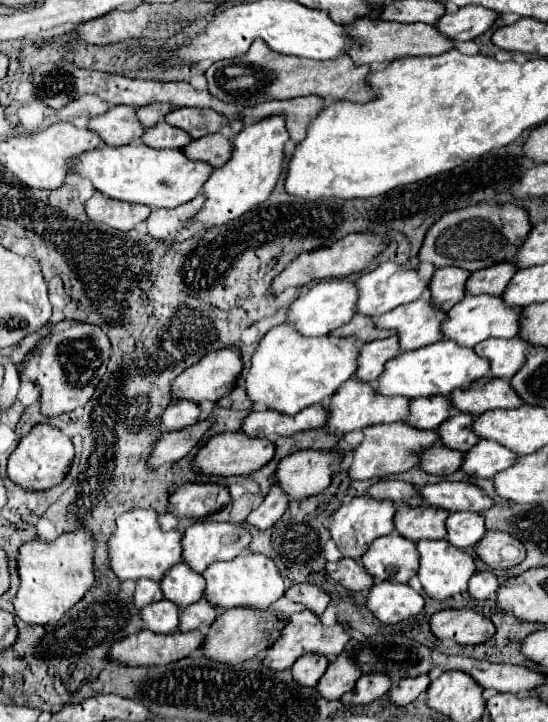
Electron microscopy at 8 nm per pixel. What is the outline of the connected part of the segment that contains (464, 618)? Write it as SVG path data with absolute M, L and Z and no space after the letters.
M445 609L431 617L431 631L439 639L453 639L459 645L479 645L495 635L495 625L471 609Z

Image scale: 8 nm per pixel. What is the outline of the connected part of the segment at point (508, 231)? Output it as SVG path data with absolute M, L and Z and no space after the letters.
M485 201L455 209L445 213L429 231L419 251L419 261L429 261L435 267L463 267L469 271L479 271L483 267L491 267L499 261L511 261L527 239L531 231L529 215L523 207L513 203L503 205L489 205Z

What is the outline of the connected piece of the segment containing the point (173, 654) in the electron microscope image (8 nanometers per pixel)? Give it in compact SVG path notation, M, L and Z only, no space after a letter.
M143 629L117 641L111 647L111 655L113 661L119 661L123 665L167 665L189 657L193 651L203 647L203 641L203 631L177 631L161 635Z

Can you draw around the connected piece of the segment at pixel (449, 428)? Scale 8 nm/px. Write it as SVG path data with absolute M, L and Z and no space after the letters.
M453 411L451 417L439 427L439 435L441 435L441 443L457 449L457 451L469 451L471 447L475 447L479 443L479 437L473 431L473 421L475 417L469 413L461 413L461 411Z

